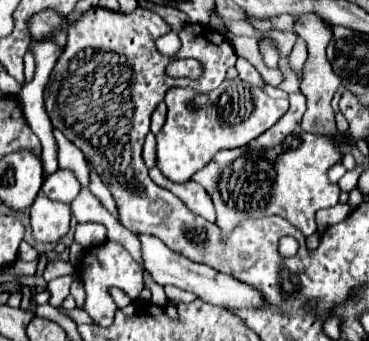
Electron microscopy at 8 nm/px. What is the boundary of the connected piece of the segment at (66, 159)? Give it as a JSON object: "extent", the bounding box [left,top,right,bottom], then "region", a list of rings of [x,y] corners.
{"extent":[53,131,91,187],"region":[[[59,131],[53,133],[55,135],[55,141],[57,141],[57,161],[59,161],[59,167],[67,167],[71,171],[75,171],[81,187],[89,187],[89,175],[91,175],[91,169],[85,161],[85,157],[79,153],[79,149],[75,149],[73,145],[71,147],[65,147],[69,145],[71,141],[67,141],[67,137],[61,137]]]}

